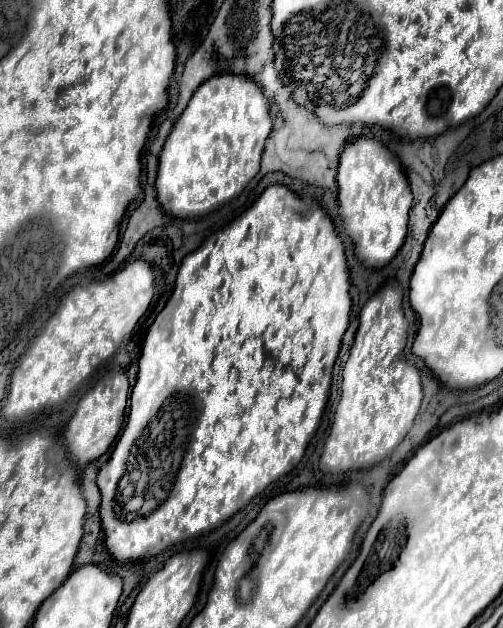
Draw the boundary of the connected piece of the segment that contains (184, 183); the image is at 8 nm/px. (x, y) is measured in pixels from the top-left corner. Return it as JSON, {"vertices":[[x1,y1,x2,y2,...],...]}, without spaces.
{"vertices":[[215,75,207,79,191,97,189,105,173,125,161,155,159,155,159,171,157,171,157,201,163,211,175,217,197,217,197,213,207,215,219,205,237,197,249,181,259,173,261,153,265,147,265,139,271,133,269,119,269,101,263,95,261,87,245,75]]}

